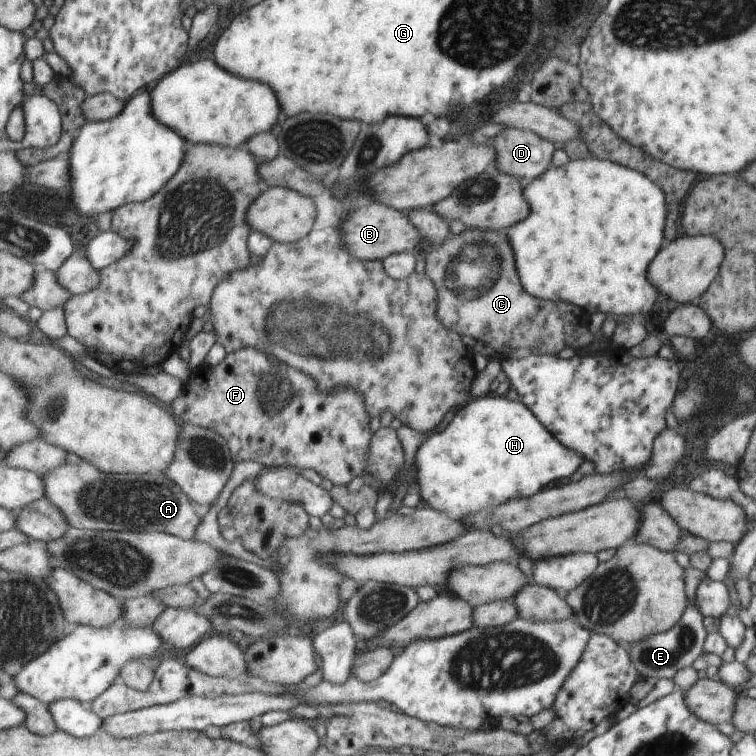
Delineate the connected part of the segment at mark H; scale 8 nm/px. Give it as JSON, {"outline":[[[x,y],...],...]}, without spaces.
{"outline":[[[490,393],[471,398],[457,409],[454,418],[442,432],[426,437],[415,455],[417,476],[414,489],[426,506],[456,520],[480,510],[492,510],[512,499],[534,496],[547,486],[564,482],[576,472],[582,461],[582,454],[566,450],[566,446],[562,446],[522,402]]]}

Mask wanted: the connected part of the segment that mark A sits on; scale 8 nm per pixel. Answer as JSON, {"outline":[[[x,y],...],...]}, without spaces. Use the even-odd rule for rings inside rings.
{"outline":[[[82,461],[79,464],[64,462],[62,466],[46,472],[44,479],[44,500],[52,502],[64,514],[70,528],[98,531],[150,531],[168,533],[183,539],[192,539],[202,519],[202,508],[193,504],[186,496],[185,491],[177,483],[166,478],[163,473],[112,474],[98,470],[97,466]]]}

